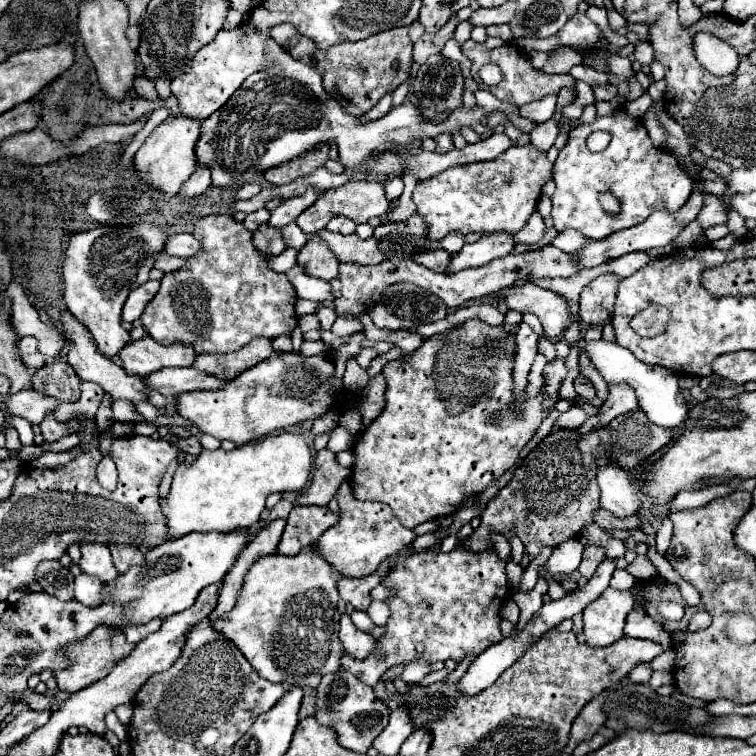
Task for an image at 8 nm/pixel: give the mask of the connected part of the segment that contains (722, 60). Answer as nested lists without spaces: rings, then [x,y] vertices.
[[[705,32],[697,34],[693,48],[701,66],[715,76],[727,76],[739,68],[737,52],[723,40],[715,38],[713,34],[705,34]]]

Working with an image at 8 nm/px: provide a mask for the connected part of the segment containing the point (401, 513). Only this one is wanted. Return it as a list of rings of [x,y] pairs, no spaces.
[[[467,320],[463,326],[453,328],[449,332],[443,334],[435,334],[431,338],[427,338],[423,342],[423,346],[411,354],[405,354],[405,362],[389,362],[383,368],[383,376],[387,380],[387,404],[385,410],[379,414],[379,418],[373,420],[373,424],[369,426],[369,430],[365,430],[357,444],[355,444],[355,456],[357,462],[353,466],[353,494],[357,500],[375,500],[375,502],[383,502],[387,506],[393,508],[393,514],[403,522],[405,528],[415,528],[421,522],[427,520],[435,520],[441,516],[449,516],[453,512],[457,512],[457,508],[461,508],[461,502],[471,496],[471,494],[481,494],[493,480],[497,480],[499,476],[503,476],[519,458],[519,452],[523,450],[523,446],[533,438],[535,430],[539,428],[539,424],[543,422],[543,418],[549,414],[543,410],[543,392],[533,398],[527,400],[527,394],[517,402],[511,404],[511,390],[513,390],[513,362],[515,362],[515,338],[511,334],[505,332],[503,326],[493,328],[487,326],[485,322],[479,320]]]

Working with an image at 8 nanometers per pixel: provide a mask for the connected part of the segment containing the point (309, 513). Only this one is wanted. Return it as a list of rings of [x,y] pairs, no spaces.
[[[295,506],[287,518],[287,528],[283,530],[277,552],[287,556],[299,554],[337,522],[339,512],[331,512],[327,506]]]

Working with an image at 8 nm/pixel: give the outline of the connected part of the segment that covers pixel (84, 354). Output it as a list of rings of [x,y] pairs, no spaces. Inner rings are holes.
[[[67,310],[61,312],[61,324],[63,324],[63,332],[65,332],[67,340],[69,340],[67,362],[75,368],[75,372],[77,372],[77,376],[81,380],[89,380],[89,382],[99,384],[113,400],[119,400],[119,398],[129,400],[129,402],[145,402],[145,400],[149,400],[151,390],[147,388],[147,384],[143,384],[143,378],[127,374],[121,364],[117,364],[115,360],[107,360],[103,354],[99,354],[97,348],[95,348],[95,340],[91,336],[91,332],[81,322],[77,322],[71,316],[71,312],[67,312]]]

